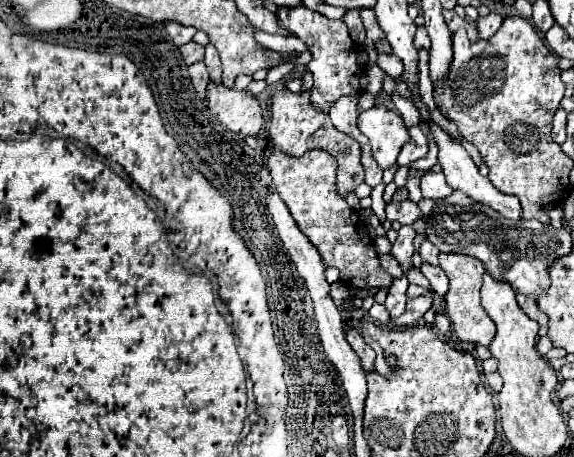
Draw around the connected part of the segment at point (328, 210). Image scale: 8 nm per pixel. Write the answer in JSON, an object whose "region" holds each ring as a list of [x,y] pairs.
{"region":[[[307,150],[299,158],[283,152],[273,152],[269,156],[267,168],[271,172],[273,186],[287,204],[299,230],[305,232],[311,244],[319,250],[325,266],[339,268],[347,286],[361,286],[363,290],[391,286],[393,278],[381,268],[377,260],[375,244],[367,232],[365,220],[355,210],[351,210],[349,204],[335,192],[337,162],[329,152]]]}

